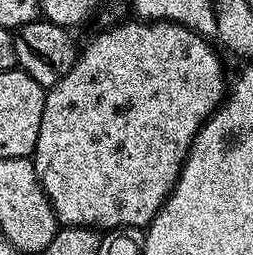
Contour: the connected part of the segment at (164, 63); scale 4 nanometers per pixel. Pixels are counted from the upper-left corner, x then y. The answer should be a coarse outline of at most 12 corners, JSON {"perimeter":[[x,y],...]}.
{"perimeter":[[116,23],[46,89],[58,223],[155,219],[225,99],[204,37]]}

